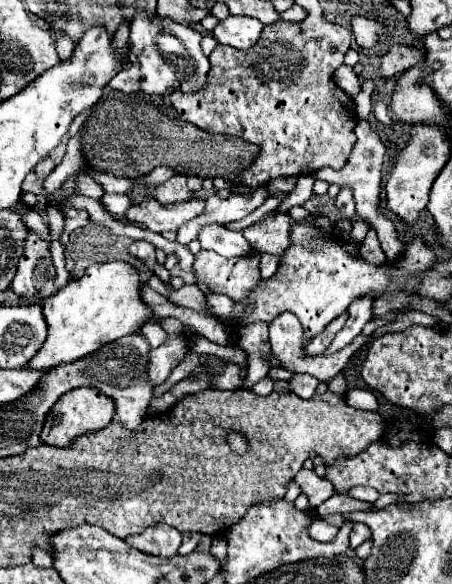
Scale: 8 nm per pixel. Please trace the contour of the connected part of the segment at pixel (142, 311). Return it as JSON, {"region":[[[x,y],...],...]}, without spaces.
{"region":[[[125,262],[93,264],[83,278],[69,280],[57,296],[51,296],[43,304],[47,338],[25,368],[47,372],[59,364],[85,358],[125,334],[135,334],[141,324],[151,318],[151,308],[139,298],[139,286],[139,272]]]}

